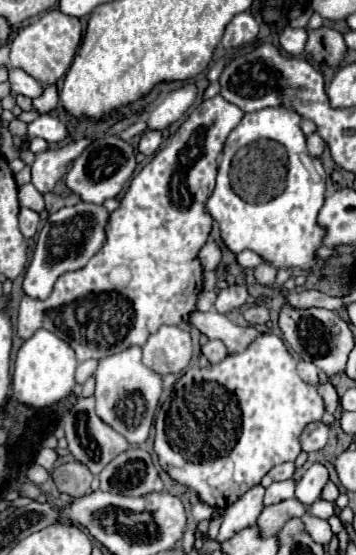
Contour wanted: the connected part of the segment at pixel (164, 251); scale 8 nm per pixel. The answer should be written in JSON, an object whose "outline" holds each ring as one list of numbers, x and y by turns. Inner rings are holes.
{"outline":[[221,95,201,101,201,105,193,109,177,133,167,139,153,161,135,175,125,197,121,199,121,207,111,213,107,243,83,267,83,271,63,275,63,279,55,283,55,291,43,301,27,297,21,299,17,315,17,337,29,339,37,329,47,329,67,341,79,361,85,361,103,359,115,351,123,351,123,347,129,347,131,343,143,347,149,335,155,333,161,325,179,325,189,329,187,323,179,319,179,315,195,311,195,301,203,289,197,253,205,245,213,225,211,215,203,211,203,203,207,201,207,195,211,195,211,187,215,187,217,157,223,149,223,143,227,135,239,125,241,117,243,111,237,105,225,101],[119,267,127,267,129,279,125,279,125,283,111,279,117,275]]}

